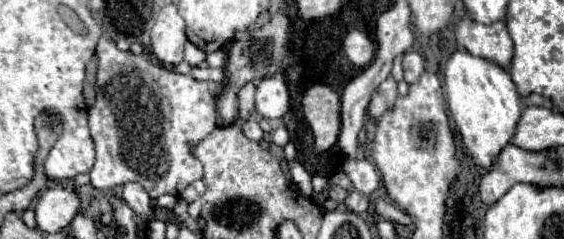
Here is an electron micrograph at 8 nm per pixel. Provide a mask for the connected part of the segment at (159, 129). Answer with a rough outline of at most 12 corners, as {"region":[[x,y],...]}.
{"region":[[102,36],[88,108],[98,190],[202,180],[202,82]]}

